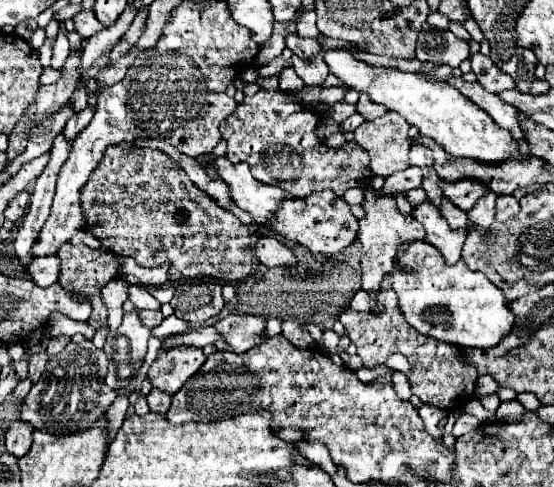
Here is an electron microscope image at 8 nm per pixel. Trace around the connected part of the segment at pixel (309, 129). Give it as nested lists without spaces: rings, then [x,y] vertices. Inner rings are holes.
[[[249,68],[241,78],[245,82],[259,82],[260,89],[254,96],[244,98],[241,104],[237,104],[235,112],[221,122],[221,136],[227,142],[227,158],[231,162],[247,162],[259,182],[289,190],[295,198],[325,188],[343,196],[345,190],[357,186],[357,176],[361,174],[361,152],[331,150],[323,146],[315,136],[319,116],[297,102],[289,102],[287,96],[275,96],[274,92],[279,90],[277,76],[259,78],[257,70]]]

